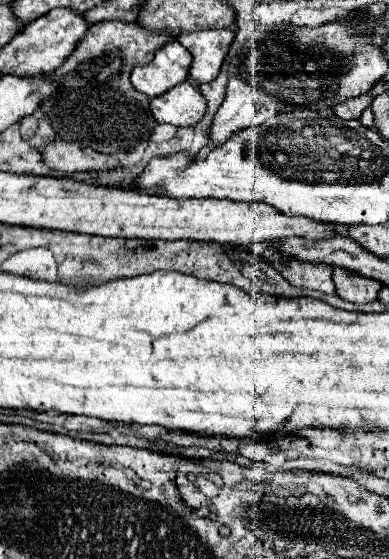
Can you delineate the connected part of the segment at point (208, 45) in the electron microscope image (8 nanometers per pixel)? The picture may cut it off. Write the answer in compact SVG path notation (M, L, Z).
M199 30L199 32L183 32L177 42L185 46L191 56L193 64L189 70L189 76L197 82L211 82L217 78L221 64L229 52L229 46L233 42L231 30Z

